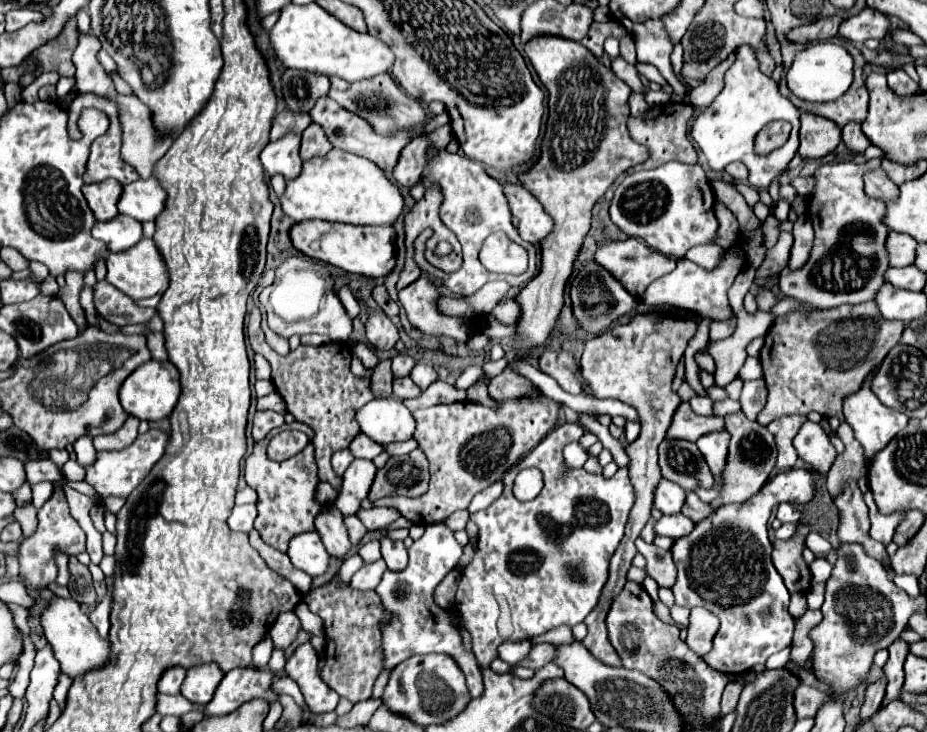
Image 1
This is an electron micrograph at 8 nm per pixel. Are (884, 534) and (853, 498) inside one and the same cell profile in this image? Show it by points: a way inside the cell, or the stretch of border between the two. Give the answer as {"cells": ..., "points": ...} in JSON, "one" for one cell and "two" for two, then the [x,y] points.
{"cells":"two","points":[[864,494],[863,498],[868,508],[870,520],[871,538],[884,544],[886,547]]}

